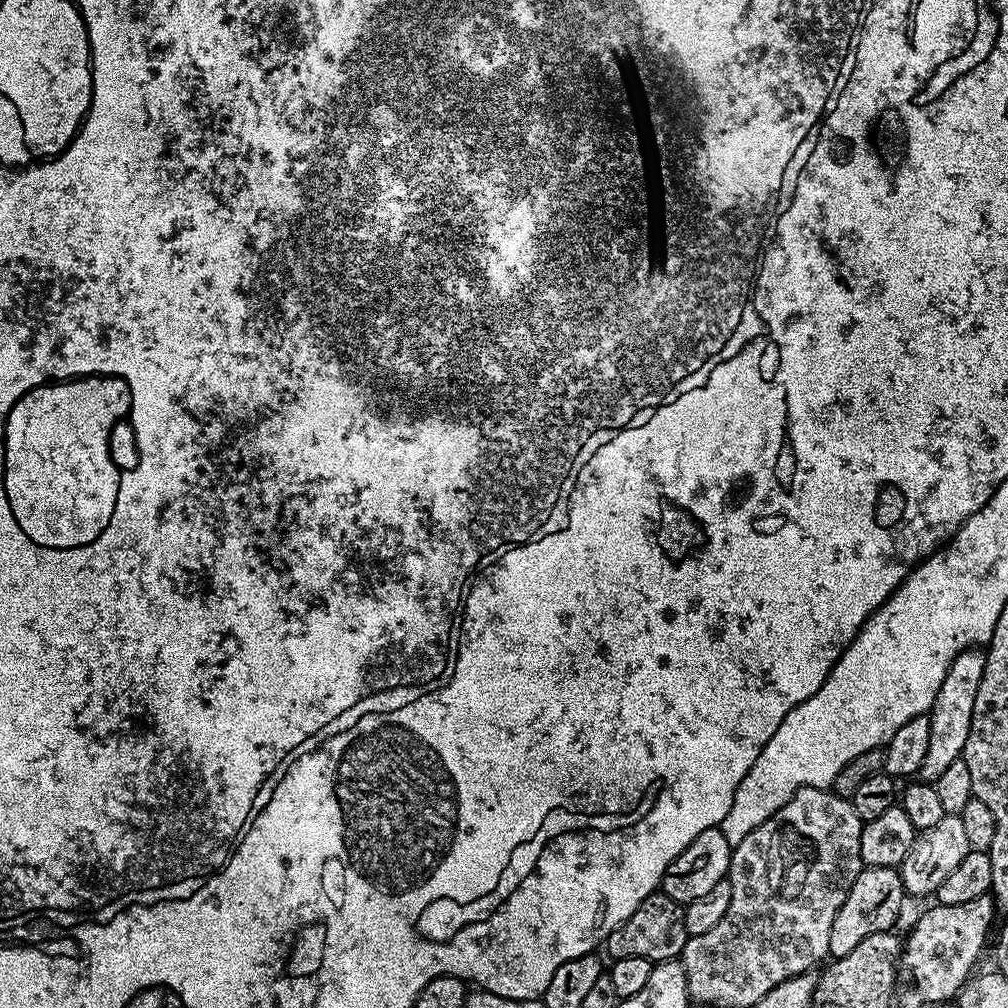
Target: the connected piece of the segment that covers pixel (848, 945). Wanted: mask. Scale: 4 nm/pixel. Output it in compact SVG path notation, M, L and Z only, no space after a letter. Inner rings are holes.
M861 867L854 886L850 886L850 894L846 894L846 902L834 914L834 926L830 926L830 946L828 956L835 958L850 954L862 938L870 938L870 934L889 931L892 923L900 916L900 907L906 901L904 883L896 868Z

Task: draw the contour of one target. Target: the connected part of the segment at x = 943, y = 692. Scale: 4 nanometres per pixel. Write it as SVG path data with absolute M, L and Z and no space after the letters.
M979 647L970 648L954 658L946 678L942 678L938 698L934 698L930 713L930 744L918 773L921 781L934 782L950 767L950 762L963 757L966 738L970 734L970 718L974 714L974 698L978 694L978 682L982 682L985 666L985 653Z

